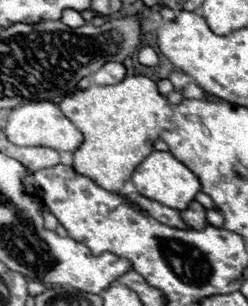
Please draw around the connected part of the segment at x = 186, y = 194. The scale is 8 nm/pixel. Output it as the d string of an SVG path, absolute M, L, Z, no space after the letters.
M152 151L138 167L136 171L132 173L132 183L136 185L138 193L152 199L152 201L158 201L166 207L172 207L172 209L186 209L190 201L194 201L196 193L200 191L200 181L198 177L184 165L180 163L172 153L168 151Z

